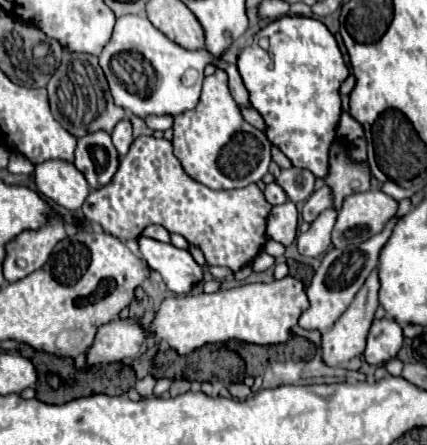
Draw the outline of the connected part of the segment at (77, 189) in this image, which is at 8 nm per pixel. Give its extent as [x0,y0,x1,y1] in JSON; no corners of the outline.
[34,159,90,211]

